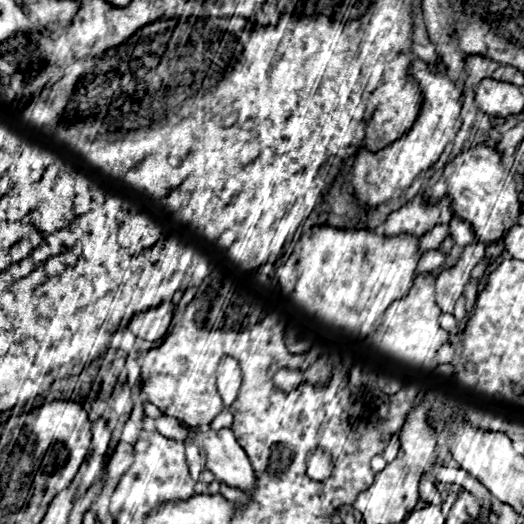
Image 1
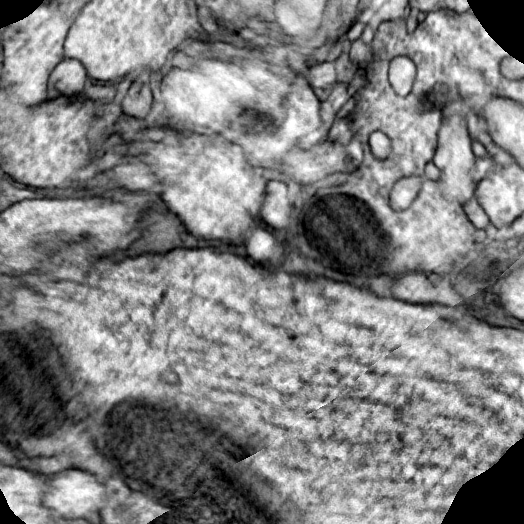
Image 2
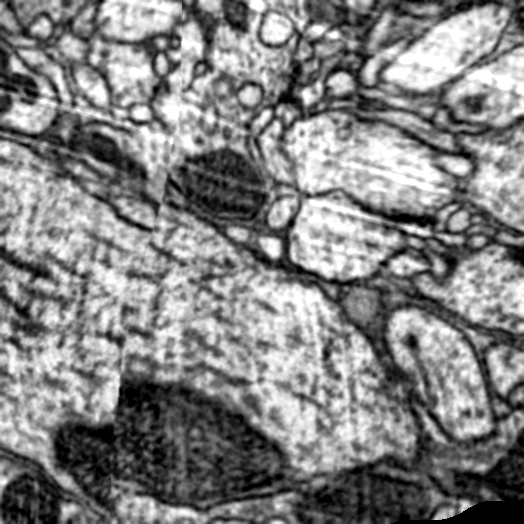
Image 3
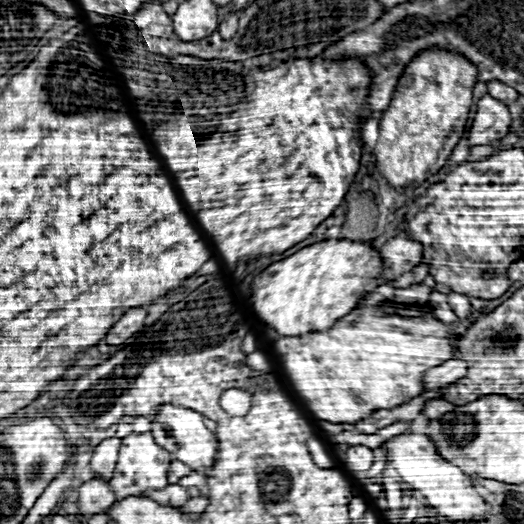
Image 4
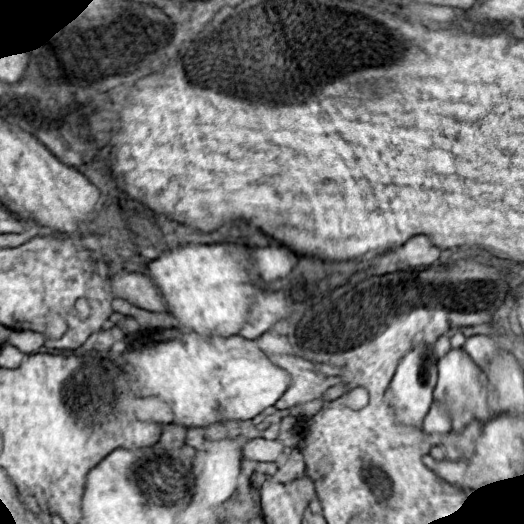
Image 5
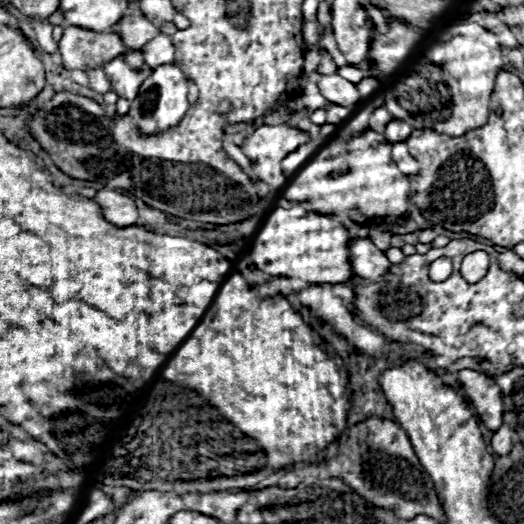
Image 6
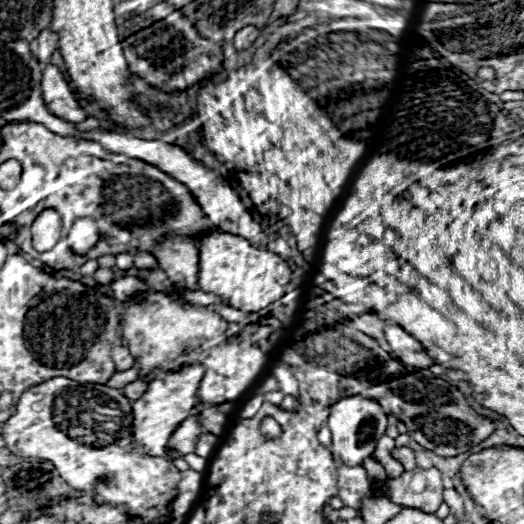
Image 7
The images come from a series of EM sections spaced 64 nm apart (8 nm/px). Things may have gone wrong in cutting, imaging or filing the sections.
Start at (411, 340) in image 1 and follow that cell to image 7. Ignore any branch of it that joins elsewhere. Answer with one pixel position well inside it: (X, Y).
(166, 338)

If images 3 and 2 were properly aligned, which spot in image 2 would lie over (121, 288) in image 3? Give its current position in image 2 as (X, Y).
(363, 362)

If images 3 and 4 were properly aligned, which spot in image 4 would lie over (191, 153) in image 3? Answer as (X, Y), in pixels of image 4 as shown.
(179, 350)

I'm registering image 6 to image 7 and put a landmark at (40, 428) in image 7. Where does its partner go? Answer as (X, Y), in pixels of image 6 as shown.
(456, 64)

